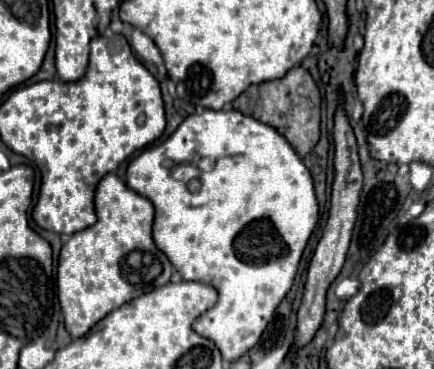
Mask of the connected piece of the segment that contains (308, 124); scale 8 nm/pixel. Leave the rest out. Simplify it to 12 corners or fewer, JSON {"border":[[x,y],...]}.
{"border":[[297,66],[249,86],[233,108],[273,126],[299,156],[319,140],[321,94]]}

